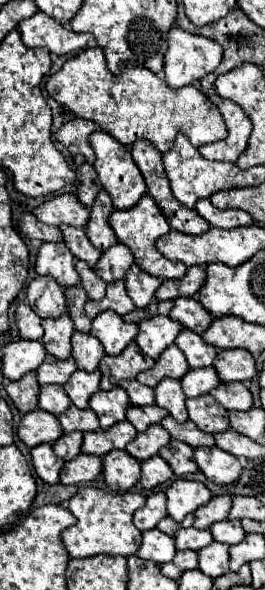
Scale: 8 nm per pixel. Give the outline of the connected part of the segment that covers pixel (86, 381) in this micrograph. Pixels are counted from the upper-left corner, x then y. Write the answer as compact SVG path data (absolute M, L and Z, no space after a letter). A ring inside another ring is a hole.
M76 370L70 376L70 382L64 384L64 390L66 390L66 394L74 406L88 408L88 400L94 392L98 392L98 384L100 384L100 372L98 370L96 372Z

